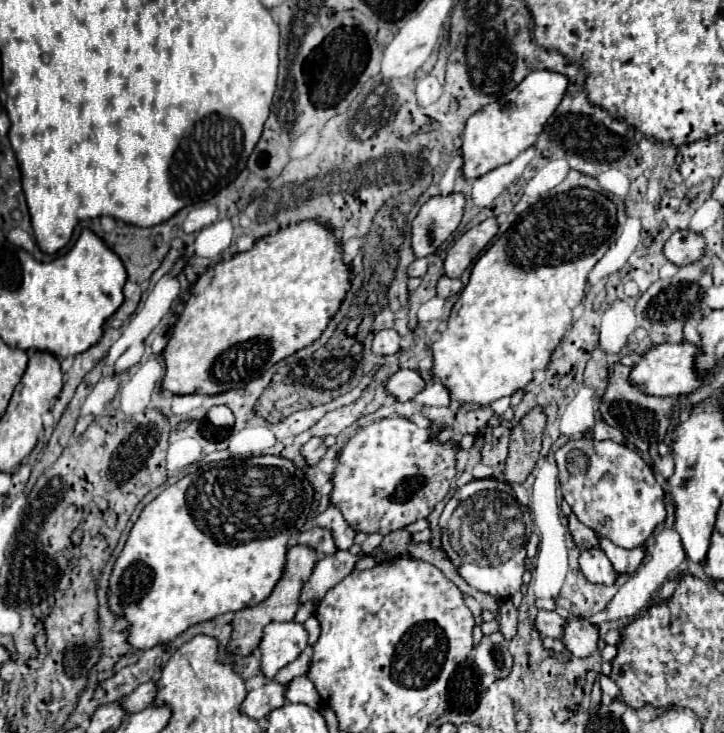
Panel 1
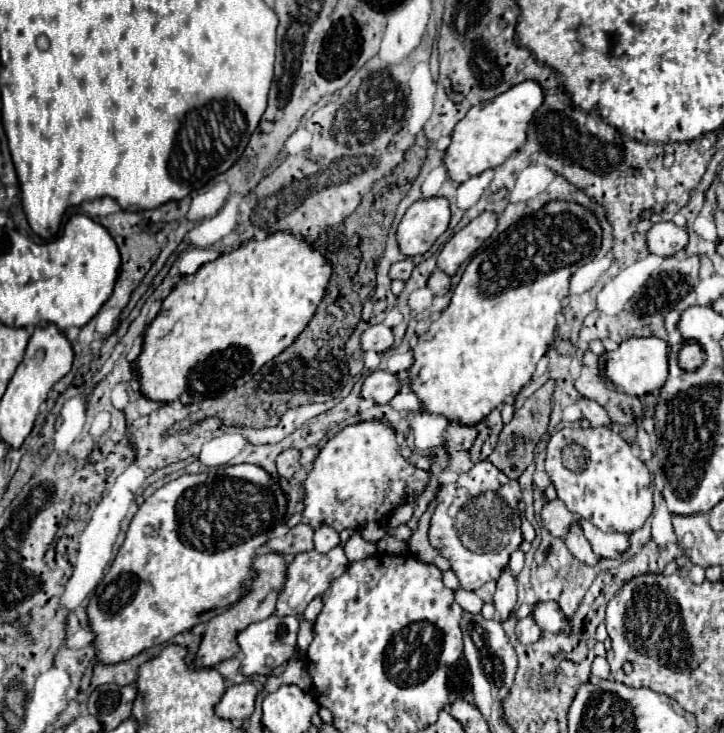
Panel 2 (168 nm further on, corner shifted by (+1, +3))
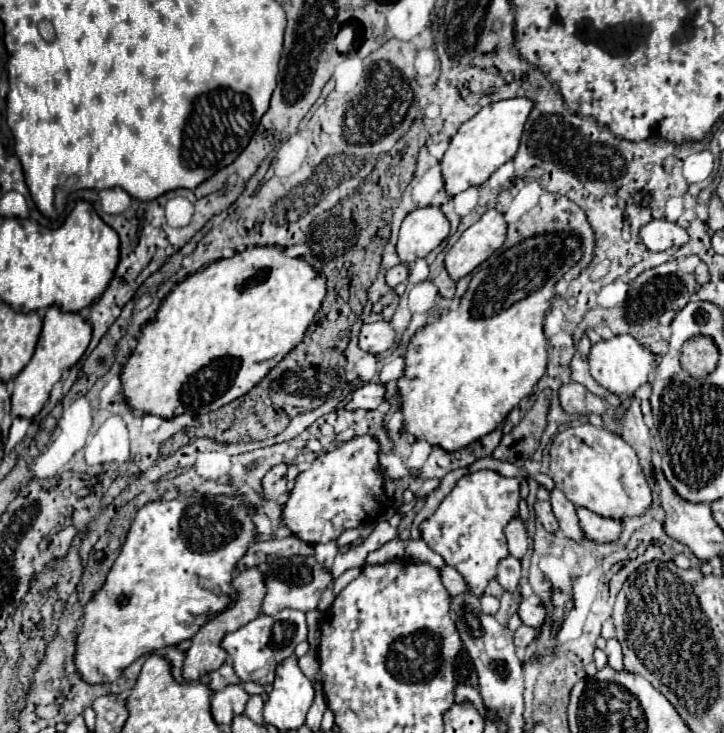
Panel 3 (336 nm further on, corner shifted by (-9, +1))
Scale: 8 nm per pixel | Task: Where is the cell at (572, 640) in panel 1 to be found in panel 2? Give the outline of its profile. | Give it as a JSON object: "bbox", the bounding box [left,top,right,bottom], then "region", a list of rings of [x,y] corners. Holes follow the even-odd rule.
{"bbox":[532,601,572,635],"region":[[[554,601],[538,603],[532,615],[534,615],[536,623],[538,623],[544,631],[564,633],[564,635],[570,635],[570,633],[572,633],[572,627],[570,627],[568,617],[560,611],[560,607],[558,607]]]}

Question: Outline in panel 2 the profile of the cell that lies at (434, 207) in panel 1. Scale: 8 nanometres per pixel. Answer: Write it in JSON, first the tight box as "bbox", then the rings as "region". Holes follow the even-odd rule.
{"bbox":[398,197,450,257],"region":[[[430,197],[416,201],[398,225],[398,245],[406,257],[424,255],[434,241],[448,229],[450,201],[446,197]]]}

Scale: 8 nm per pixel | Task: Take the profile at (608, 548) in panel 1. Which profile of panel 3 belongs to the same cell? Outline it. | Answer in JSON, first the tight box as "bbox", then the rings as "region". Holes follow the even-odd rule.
{"bbox":[578,507,620,543],"region":[[[578,507],[578,521],[582,531],[586,533],[588,539],[606,543],[606,541],[616,541],[620,535],[620,523],[610,517],[602,517],[586,507]]]}

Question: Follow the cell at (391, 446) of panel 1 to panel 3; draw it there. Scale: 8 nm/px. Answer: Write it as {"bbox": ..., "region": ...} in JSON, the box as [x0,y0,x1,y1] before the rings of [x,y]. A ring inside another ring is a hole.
{"bbox":[280,435,384,543],"region":[[[370,435],[354,437],[334,451],[320,455],[306,471],[296,477],[294,489],[282,507],[280,523],[306,543],[334,541],[342,531],[374,519],[384,507],[384,477],[378,469],[378,443]]]}

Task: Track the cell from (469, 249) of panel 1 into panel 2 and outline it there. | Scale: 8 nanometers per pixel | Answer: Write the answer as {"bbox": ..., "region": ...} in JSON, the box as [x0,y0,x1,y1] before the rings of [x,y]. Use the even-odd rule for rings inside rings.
{"bbox":[438,213,496,275],"region":[[[482,213],[472,219],[464,229],[460,229],[440,251],[438,269],[446,275],[454,275],[464,261],[468,261],[476,249],[494,233],[496,229],[496,213]]]}

